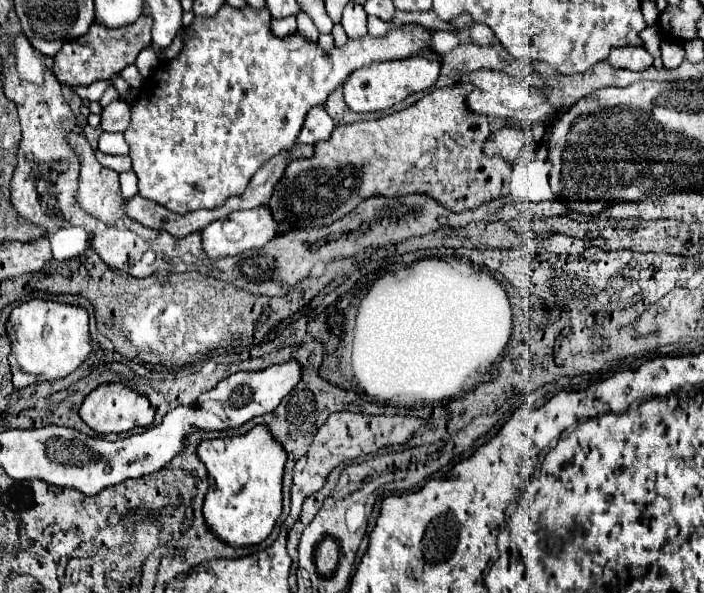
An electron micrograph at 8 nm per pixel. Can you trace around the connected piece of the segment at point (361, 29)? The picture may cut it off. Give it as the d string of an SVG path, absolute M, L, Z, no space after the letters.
M349 1L345 11L343 11L341 25L343 25L343 29L349 37L367 35L367 13L363 11L363 5L359 5L355 1Z

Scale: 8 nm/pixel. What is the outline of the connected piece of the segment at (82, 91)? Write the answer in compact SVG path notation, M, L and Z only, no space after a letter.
M95 81L91 83L89 87L87 85L77 85L77 87L69 87L73 93L77 93L81 99L87 99L87 101L99 101L103 91L109 87L111 83L109 81Z

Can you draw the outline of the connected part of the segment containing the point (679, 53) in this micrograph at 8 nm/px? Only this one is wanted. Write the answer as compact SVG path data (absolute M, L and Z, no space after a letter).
M665 41L665 43L661 45L661 51L663 51L661 59L663 59L663 65L665 65L667 69L679 67L679 65L683 63L683 59L685 59L685 49L683 49L683 45L679 45L679 43Z

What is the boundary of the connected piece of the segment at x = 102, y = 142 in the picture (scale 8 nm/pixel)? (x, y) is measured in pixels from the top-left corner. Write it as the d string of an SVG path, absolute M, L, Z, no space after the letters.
M101 133L99 137L99 149L107 149L107 153L127 153L127 141L123 133Z

